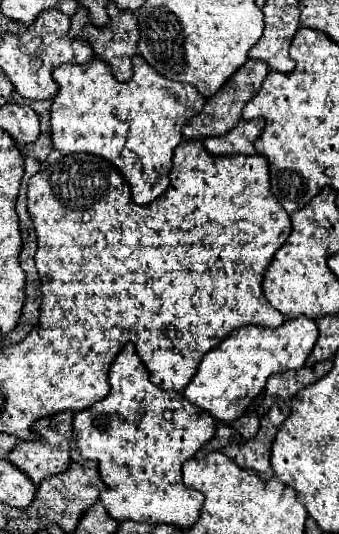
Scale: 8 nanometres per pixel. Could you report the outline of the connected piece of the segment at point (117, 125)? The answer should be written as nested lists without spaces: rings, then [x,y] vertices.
[[[140,55],[134,57],[134,75],[126,83],[118,83],[108,69],[106,61],[100,61],[94,57],[92,61],[84,65],[72,65],[64,63],[52,73],[54,81],[60,85],[54,101],[52,101],[52,143],[54,149],[58,149],[62,155],[68,153],[94,153],[110,163],[114,163],[120,173],[128,179],[132,187],[132,199],[134,203],[148,205],[154,199],[158,199],[170,185],[170,169],[172,169],[172,153],[176,145],[182,141],[182,127],[184,123],[200,113],[200,107],[204,107],[204,97],[196,87],[190,87],[190,83],[180,83],[166,79],[164,75],[156,73],[152,67],[148,67],[146,59]]]

